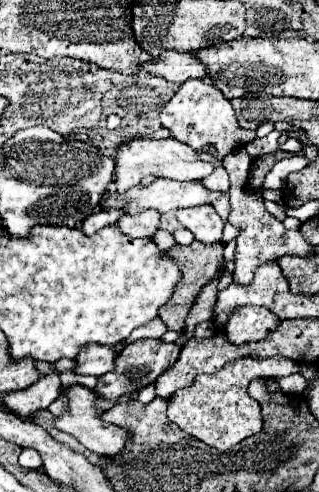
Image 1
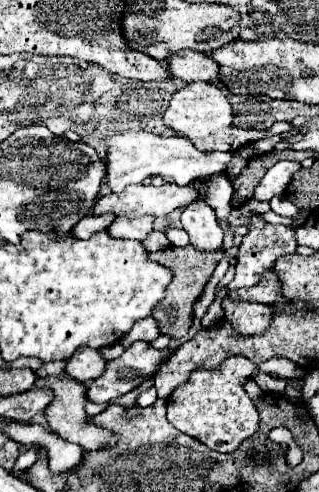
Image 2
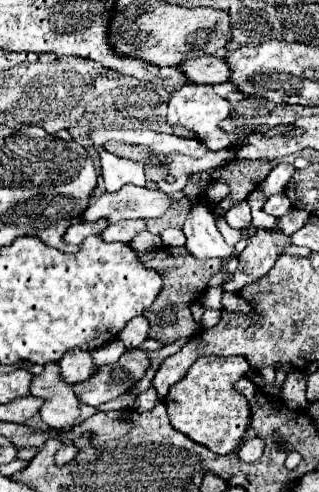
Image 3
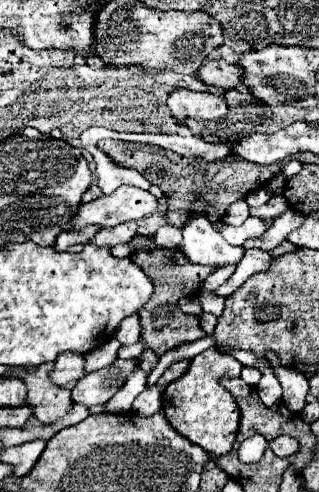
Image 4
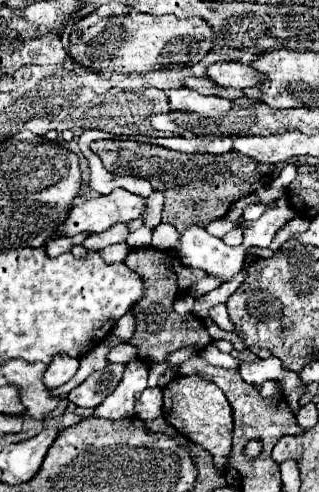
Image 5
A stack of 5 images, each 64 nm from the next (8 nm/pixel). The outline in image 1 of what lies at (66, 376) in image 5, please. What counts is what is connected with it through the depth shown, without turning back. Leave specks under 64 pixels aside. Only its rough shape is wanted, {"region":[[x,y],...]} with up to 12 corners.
{"region":[[88,344],[76,356],[74,374],[102,376],[112,370],[112,346]]}

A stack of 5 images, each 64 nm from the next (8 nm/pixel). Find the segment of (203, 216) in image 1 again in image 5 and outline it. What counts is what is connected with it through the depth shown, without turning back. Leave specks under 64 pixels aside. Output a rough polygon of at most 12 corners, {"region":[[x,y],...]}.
{"region":[[202,226],[182,234],[184,266],[230,282],[246,246],[226,246]]}

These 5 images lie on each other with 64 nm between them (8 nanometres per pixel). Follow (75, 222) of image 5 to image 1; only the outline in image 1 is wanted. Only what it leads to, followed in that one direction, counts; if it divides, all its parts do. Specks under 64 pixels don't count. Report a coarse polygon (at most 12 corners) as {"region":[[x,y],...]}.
{"region":[[158,178],[106,196],[100,208],[160,214],[210,204],[220,192],[200,182]]}

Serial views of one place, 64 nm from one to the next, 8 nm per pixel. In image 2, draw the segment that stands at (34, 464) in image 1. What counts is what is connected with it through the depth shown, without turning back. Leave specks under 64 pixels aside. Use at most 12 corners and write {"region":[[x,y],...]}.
{"region":[[24,450],[10,472],[24,472],[36,462],[36,450]]}

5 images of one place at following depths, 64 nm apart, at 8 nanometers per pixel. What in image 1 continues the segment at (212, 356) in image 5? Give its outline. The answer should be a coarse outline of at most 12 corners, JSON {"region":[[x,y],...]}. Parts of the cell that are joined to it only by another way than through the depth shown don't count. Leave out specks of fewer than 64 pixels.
{"region":[[288,358],[232,360],[168,400],[168,420],[216,450],[262,428],[254,378]]}

